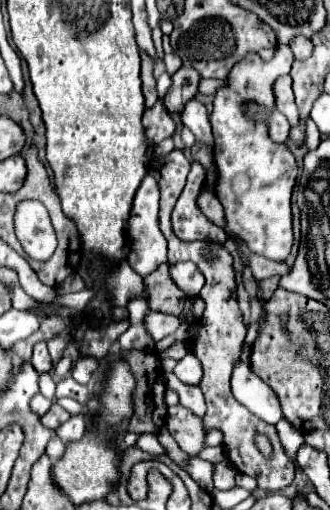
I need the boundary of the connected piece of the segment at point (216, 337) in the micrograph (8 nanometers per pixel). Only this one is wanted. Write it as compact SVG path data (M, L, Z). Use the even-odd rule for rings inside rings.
M172 149L168 155L160 157L160 227L162 233L168 239L168 261L170 263L180 263L180 261L192 261L196 263L196 267L200 269L200 273L204 275L206 283L202 287L202 291L198 293L198 297L204 301L204 313L198 319L198 331L196 335L192 335L192 353L200 359L202 363L202 381L200 381L200 389L204 393L206 399L206 415L204 415L204 423L210 429L220 429L224 433L224 447L228 453L228 459L234 463L234 467L256 479L260 489L266 491L280 491L286 489L292 481L294 481L294 461L286 455L276 427L262 423L258 417L254 417L250 411L246 411L246 407L242 407L230 391L230 375L232 369L236 367L236 363L240 361L240 353L244 347L244 337L246 337L246 325L242 321L242 313L238 307L238 297L236 297L236 271L234 271L234 259L232 255L226 251L224 245L212 243L212 241L182 241L174 235L172 225L170 225L170 213L172 207L176 203L176 199L180 196L180 189L186 183L186 175L190 171L190 159L184 155L184 151ZM256 433L266 433L274 445L274 459L272 463L268 463L268 459L264 459L260 455L260 451L254 445L254 435Z

